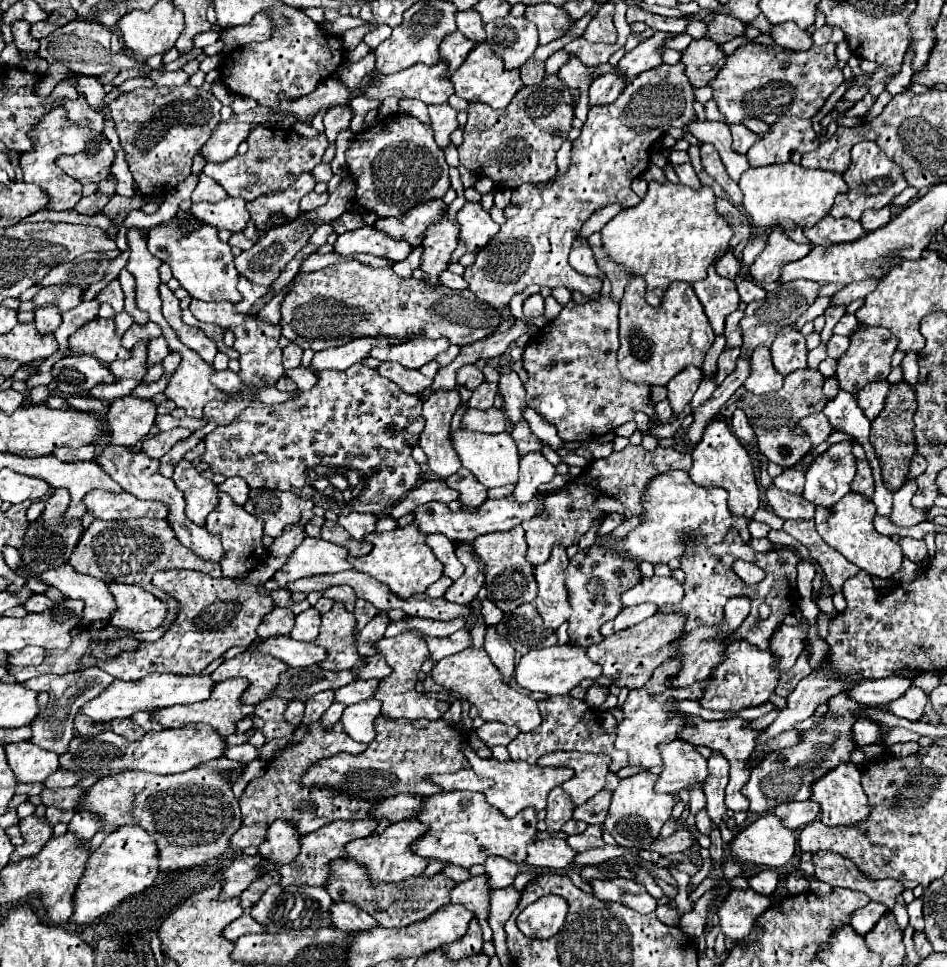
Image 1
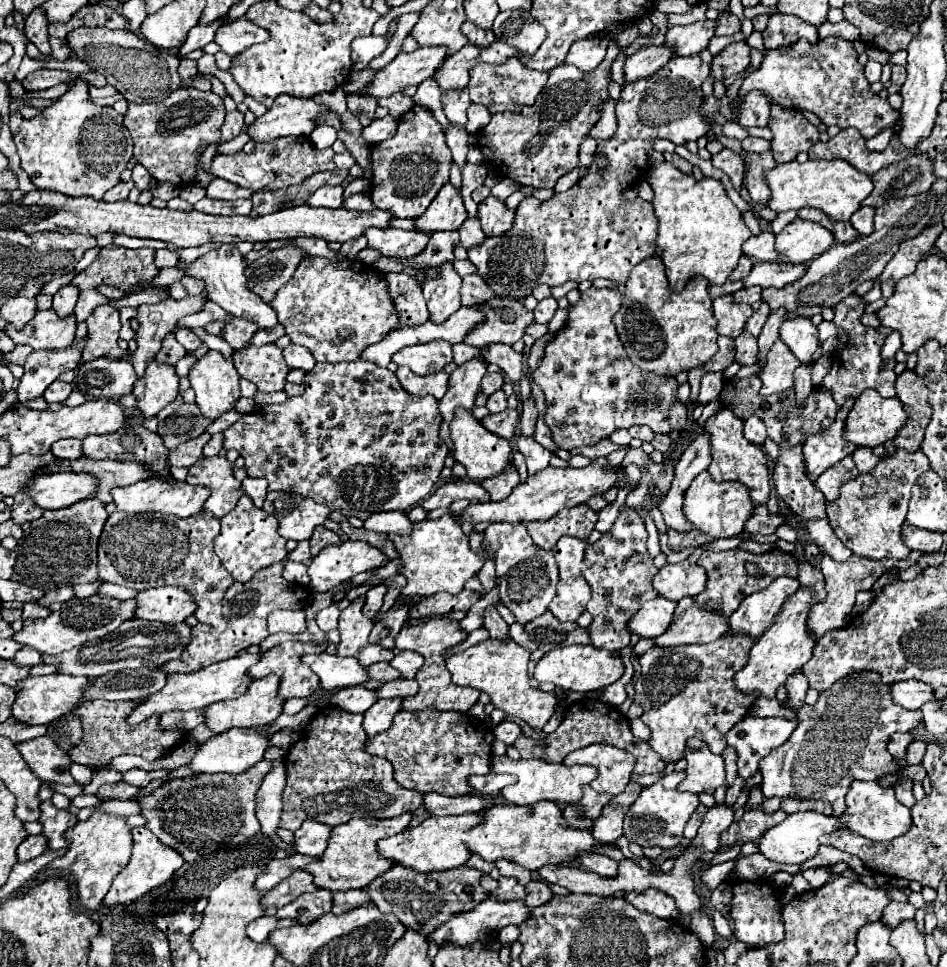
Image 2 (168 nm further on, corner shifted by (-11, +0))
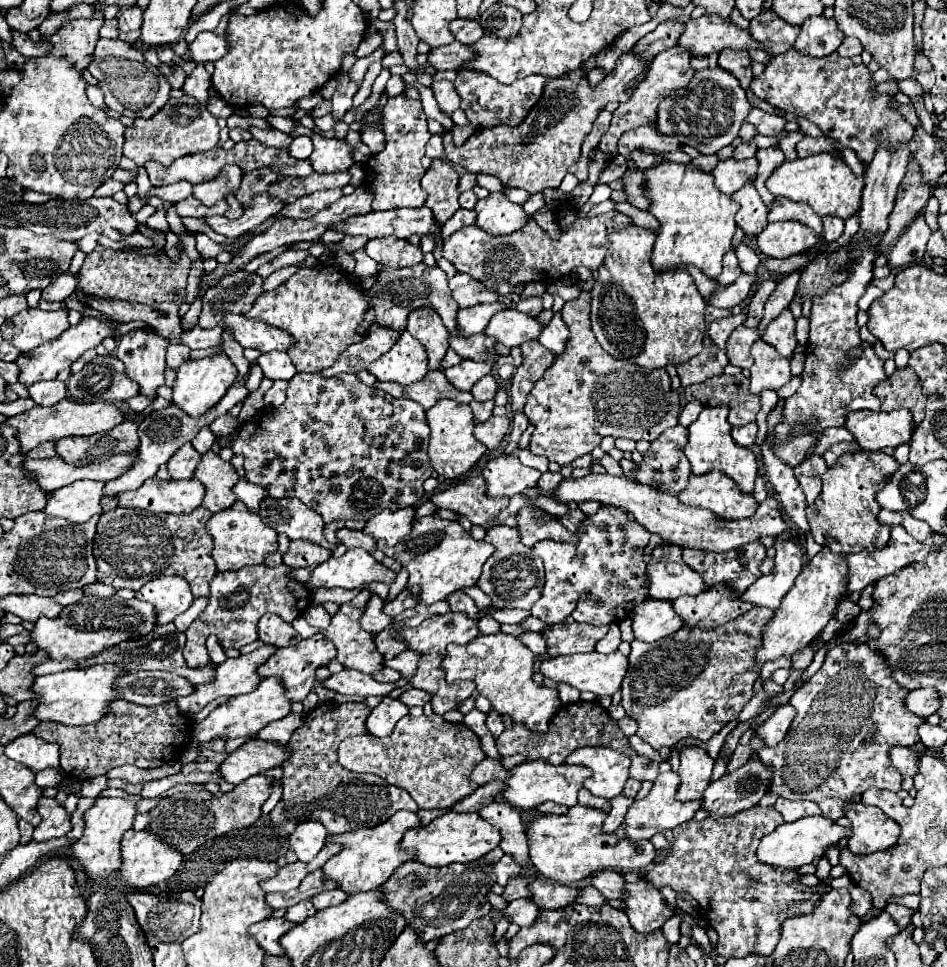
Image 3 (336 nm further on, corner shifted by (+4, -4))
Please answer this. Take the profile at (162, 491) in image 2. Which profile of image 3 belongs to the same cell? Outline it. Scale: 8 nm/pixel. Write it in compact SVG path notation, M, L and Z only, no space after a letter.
M151 477L135 491L119 495L119 507L147 509L153 513L189 513L203 501L205 487L197 479L163 481Z

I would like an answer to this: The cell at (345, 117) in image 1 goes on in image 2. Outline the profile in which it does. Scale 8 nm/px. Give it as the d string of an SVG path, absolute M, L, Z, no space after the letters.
M352 93L352 95L348 95L348 111L356 113L358 121L362 121L364 127L372 123L376 107L378 107L378 103L376 103L374 97L360 95L360 93Z

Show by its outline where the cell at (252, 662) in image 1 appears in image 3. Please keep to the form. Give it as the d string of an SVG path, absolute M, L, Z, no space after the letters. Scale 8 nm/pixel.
M315 633L313 637L299 641L299 645L277 649L277 653L265 665L259 667L259 675L261 677L269 677L269 675L281 677L287 689L287 697L293 701L303 701L309 695L309 691L313 691L315 671L323 665L329 665L329 661L335 657L337 657L337 649L333 647L333 643L327 641L323 633Z

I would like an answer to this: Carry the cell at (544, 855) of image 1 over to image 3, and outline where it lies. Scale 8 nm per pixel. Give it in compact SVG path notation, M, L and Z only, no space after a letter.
M599 871L591 877L591 885L607 899L621 901L621 889L625 887L625 879L621 873L615 873L615 871Z

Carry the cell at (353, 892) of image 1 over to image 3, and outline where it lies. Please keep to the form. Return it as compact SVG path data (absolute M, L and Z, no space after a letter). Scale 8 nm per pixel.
M477 859L473 863L453 863L441 869L409 861L403 863L379 889L383 891L383 899L405 915L409 919L407 925L413 927L427 943L435 937L445 937L457 929L465 929L471 921L489 915L493 907L489 905L487 895L495 883L493 863L485 859Z

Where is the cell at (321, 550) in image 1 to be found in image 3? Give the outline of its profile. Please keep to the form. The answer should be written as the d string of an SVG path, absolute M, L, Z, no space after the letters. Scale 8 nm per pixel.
M349 549L343 557L331 557L329 561L317 565L315 571L311 573L307 587L357 589L373 581L393 583L395 577L397 575L391 569L387 569L383 563L375 561L371 553L363 549Z

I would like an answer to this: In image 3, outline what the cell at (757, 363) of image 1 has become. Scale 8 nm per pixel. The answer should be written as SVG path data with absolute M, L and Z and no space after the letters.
M755 341L751 347L751 355L755 359L751 367L751 393L761 393L763 389L779 389L789 383L789 359L781 357L777 349L767 345L765 341Z

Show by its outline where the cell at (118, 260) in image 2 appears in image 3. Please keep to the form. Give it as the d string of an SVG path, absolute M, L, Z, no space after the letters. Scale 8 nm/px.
M181 243L177 245L177 249L179 249L179 261L173 263L169 255L161 249L157 249L157 253L141 255L131 249L115 251L115 249L97 245L95 251L85 257L85 263L79 271L79 291L91 297L121 299L121 301L133 301L133 303L143 303L143 305L159 305L163 301L181 305L183 301L179 293L187 285L191 259L181 249Z

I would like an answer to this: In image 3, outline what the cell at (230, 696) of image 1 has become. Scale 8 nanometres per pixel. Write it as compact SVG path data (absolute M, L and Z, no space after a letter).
M267 677L259 683L259 687L253 691L253 693L247 693L247 695L239 695L235 699L231 699L229 703L217 707L215 711L209 713L207 719L203 719L193 735L197 741L211 741L215 737L249 737L249 735L255 735L259 733L265 725L269 725L271 721L277 721L277 719L283 719L291 713L291 705L293 701L285 697L285 687L281 685L281 679L279 677Z

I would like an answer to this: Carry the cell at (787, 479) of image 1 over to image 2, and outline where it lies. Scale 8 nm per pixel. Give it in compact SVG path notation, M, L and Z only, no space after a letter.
M847 398L843 407L837 412L836 421L830 429L826 429L822 435L812 435L806 439L802 453L804 453L804 465L806 465L806 477L814 483L820 473L824 473L828 467L844 459L846 455L856 451L856 445L842 439L844 419L854 405L852 398Z

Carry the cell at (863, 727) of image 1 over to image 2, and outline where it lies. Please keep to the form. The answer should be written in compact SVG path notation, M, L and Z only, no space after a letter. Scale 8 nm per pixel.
M894 733L888 741L888 753L896 759L904 759L904 751L910 741L914 741L912 733Z

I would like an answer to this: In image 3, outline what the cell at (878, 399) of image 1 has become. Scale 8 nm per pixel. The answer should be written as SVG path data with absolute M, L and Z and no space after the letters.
M905 407L891 413L855 411L847 415L845 427L853 433L863 451L895 449L909 443L913 433L913 417Z

